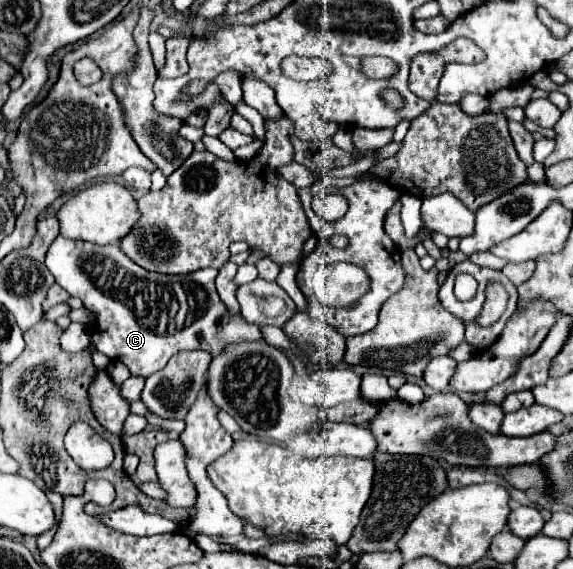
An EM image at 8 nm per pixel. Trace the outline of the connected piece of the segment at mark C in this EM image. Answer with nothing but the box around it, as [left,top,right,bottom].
[45,237,259,377]

